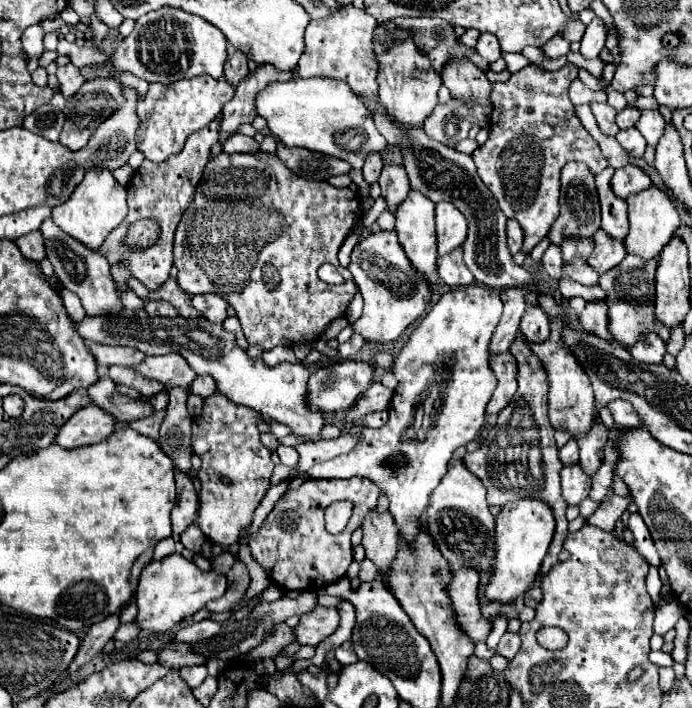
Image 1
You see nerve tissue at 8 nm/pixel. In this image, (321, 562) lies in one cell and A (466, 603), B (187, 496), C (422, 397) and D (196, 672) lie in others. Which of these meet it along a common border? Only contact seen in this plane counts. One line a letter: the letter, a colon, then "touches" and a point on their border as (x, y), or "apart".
A: apart
B: apart
C: touches (346, 478)
D: apart

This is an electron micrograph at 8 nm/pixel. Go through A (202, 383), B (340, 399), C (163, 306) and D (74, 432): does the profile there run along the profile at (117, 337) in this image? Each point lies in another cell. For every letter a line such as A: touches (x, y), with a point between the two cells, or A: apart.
A: touches (212, 377)
B: touches (308, 394)
C: touches (159, 315)
D: apart

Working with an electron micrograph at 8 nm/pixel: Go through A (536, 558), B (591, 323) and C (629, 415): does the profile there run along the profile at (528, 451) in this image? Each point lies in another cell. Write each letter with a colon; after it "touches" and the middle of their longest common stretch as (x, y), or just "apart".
A: touches (553, 516)
B: apart
C: apart

